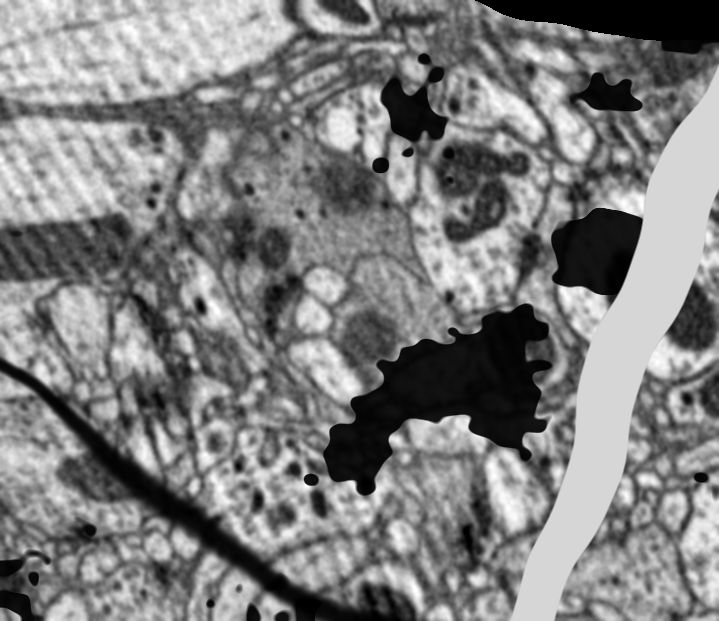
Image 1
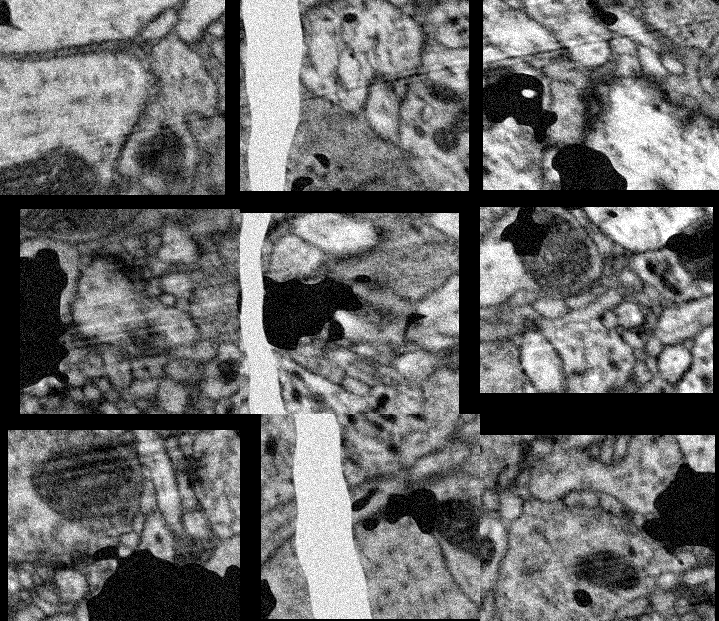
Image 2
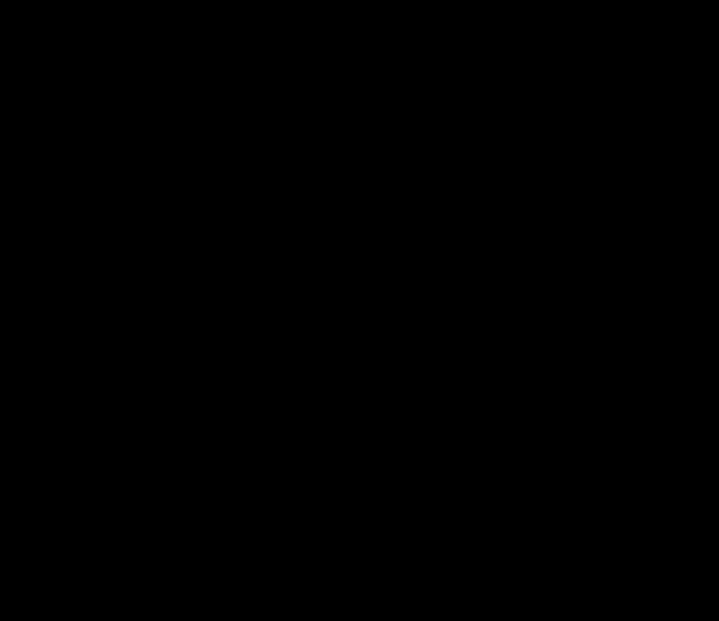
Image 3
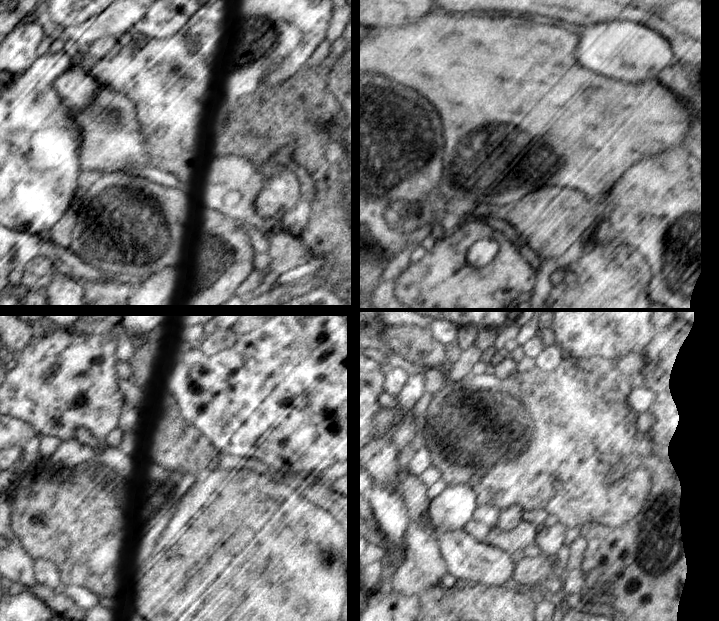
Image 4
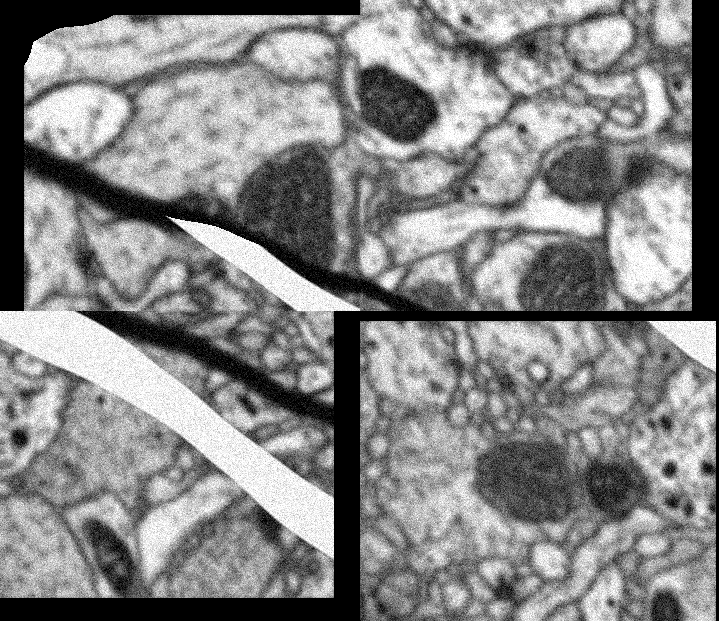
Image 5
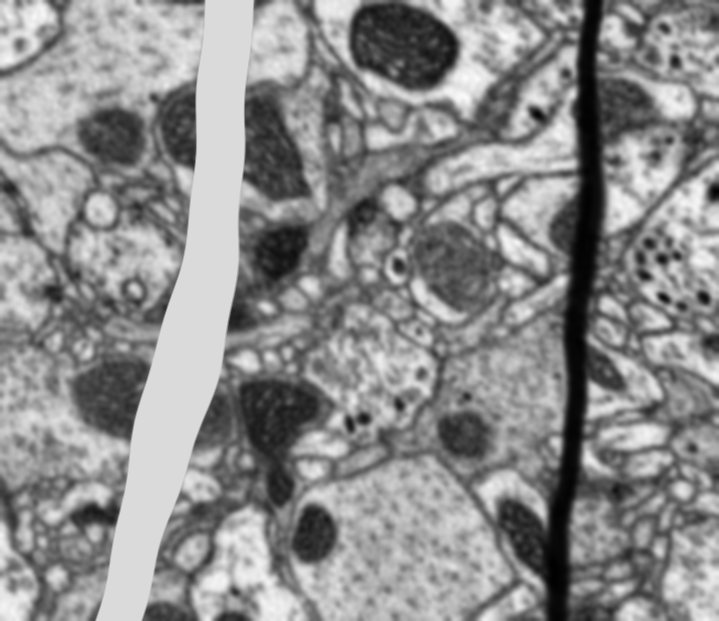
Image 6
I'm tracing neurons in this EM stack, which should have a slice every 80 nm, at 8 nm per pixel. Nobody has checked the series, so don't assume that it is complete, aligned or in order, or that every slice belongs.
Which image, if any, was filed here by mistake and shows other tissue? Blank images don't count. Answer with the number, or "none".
none

